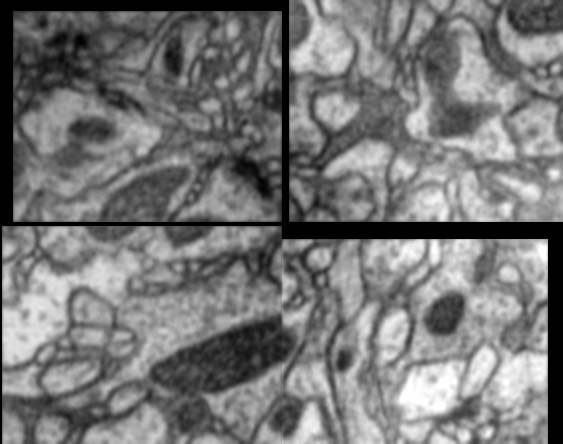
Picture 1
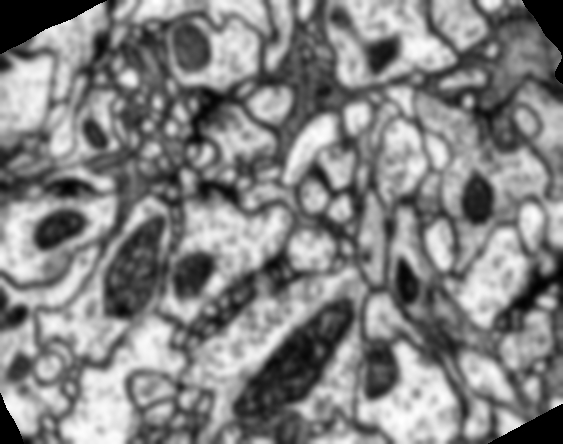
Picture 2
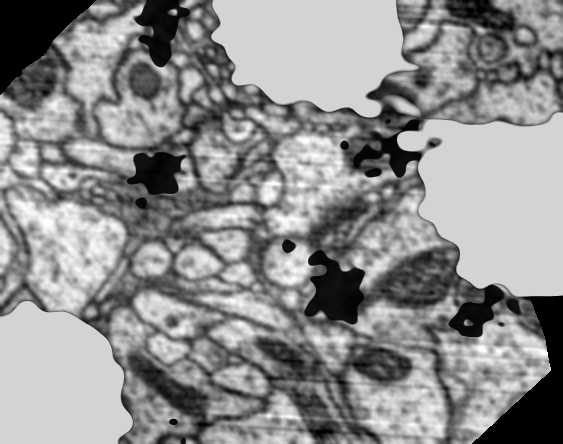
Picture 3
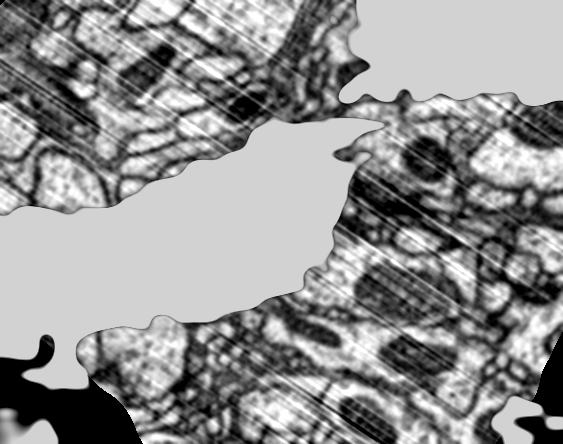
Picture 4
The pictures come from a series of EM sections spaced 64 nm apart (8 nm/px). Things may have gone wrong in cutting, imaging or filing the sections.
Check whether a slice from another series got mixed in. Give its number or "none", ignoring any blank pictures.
none

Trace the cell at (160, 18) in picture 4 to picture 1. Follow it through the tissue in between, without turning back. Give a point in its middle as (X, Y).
(481, 365)

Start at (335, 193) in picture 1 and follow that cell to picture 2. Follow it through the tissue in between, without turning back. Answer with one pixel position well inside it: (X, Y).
(338, 165)

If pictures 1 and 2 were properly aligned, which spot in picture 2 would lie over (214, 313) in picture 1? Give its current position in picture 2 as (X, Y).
(262, 331)

